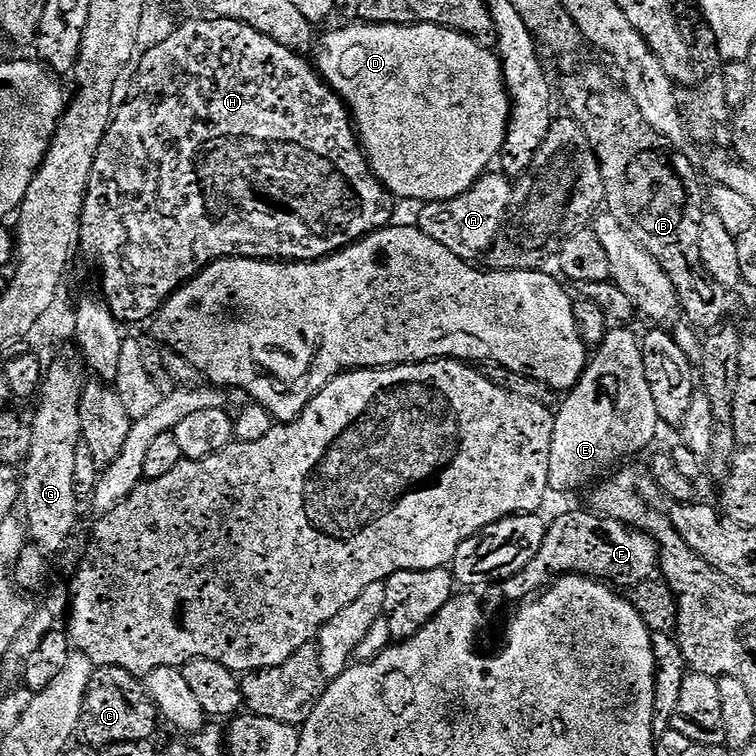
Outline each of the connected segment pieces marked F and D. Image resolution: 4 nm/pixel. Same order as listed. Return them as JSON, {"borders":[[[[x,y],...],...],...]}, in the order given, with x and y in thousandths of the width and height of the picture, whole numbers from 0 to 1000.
{"borders":[[[[787,675],[746,677],[731,693],[729,689],[720,706],[714,735],[721,749],[734,759],[771,759],[811,774],[821,772],[827,780],[864,766],[873,743],[872,724],[856,704],[806,683],[795,683]]],[[[471,29],[464,33],[462,42],[450,48],[451,58],[439,58],[429,74],[429,95],[426,101],[437,112],[440,122],[455,134],[470,168],[474,171],[474,185],[479,200],[492,224],[492,229],[501,235],[504,243],[520,261],[534,265],[556,265],[570,267],[574,265],[594,265],[606,262],[616,251],[647,226],[646,216],[660,208],[665,193],[667,179],[672,169],[675,134],[672,118],[667,112],[661,81],[655,67],[631,58],[622,48],[611,42],[602,42],[599,37],[583,37],[581,32],[483,32]]]]}

